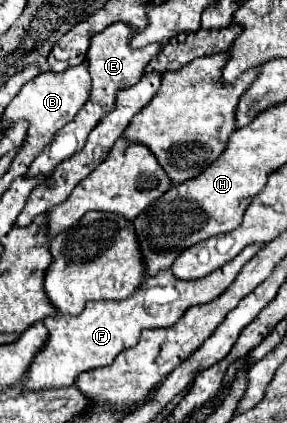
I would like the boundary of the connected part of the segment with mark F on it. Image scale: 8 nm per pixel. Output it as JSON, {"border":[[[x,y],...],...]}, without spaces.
{"border":[[[250,245],[250,249],[244,249],[230,265],[222,265],[218,273],[212,273],[210,277],[204,277],[202,281],[178,281],[174,279],[172,271],[162,271],[158,277],[150,277],[142,283],[142,289],[134,291],[124,301],[90,301],[86,303],[84,311],[78,317],[50,317],[44,321],[48,329],[48,341],[38,351],[38,355],[32,359],[30,369],[26,371],[22,385],[18,385],[18,393],[28,391],[40,391],[40,389],[60,389],[74,385],[76,377],[82,371],[96,369],[110,365],[114,357],[124,351],[126,347],[134,347],[138,343],[140,331],[150,327],[170,327],[176,321],[182,319],[186,309],[192,305],[210,303],[216,297],[220,297],[226,287],[236,279],[244,263],[248,263],[256,253],[258,245]]]}

